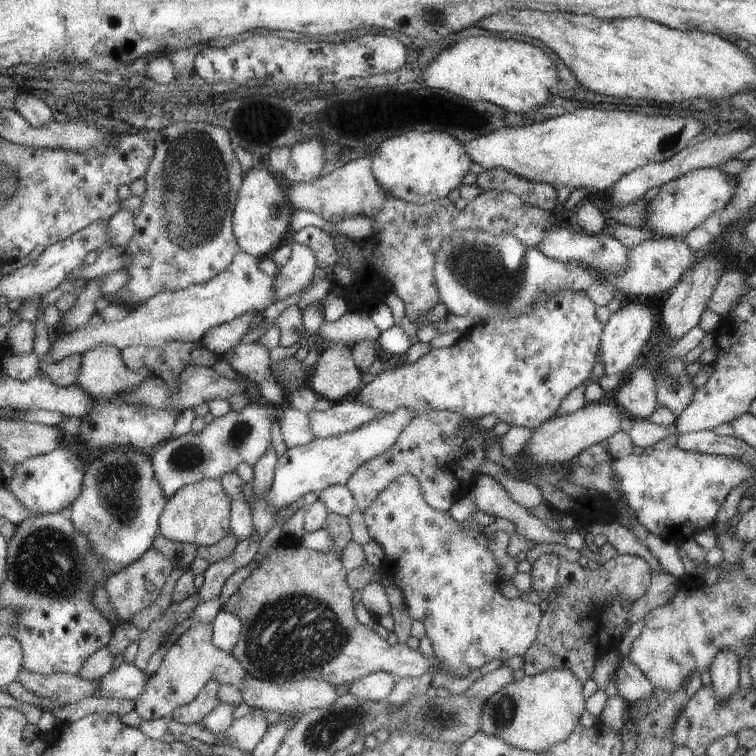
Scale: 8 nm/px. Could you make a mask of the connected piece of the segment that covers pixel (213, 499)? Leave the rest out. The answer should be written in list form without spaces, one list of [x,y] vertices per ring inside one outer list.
[[[205,479],[183,489],[167,500],[159,519],[159,535],[172,542],[208,547],[231,533],[231,499],[219,480]]]

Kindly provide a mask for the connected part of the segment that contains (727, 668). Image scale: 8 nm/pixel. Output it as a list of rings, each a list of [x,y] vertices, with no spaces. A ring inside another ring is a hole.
[[[722,650],[710,666],[714,694],[720,702],[739,689],[739,660],[732,650]]]

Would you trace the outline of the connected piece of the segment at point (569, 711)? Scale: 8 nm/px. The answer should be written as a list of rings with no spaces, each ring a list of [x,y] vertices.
[[[568,668],[546,670],[536,676],[524,676],[484,701],[480,712],[480,731],[488,736],[502,738],[508,746],[542,754],[552,746],[563,742],[580,720],[584,712],[582,684]]]

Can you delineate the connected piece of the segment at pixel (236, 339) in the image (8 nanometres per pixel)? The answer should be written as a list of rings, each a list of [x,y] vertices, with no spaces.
[[[248,310],[239,318],[212,328],[202,336],[200,343],[215,355],[225,354],[232,346],[240,343],[242,337],[251,330],[250,324],[258,313],[258,310]]]

